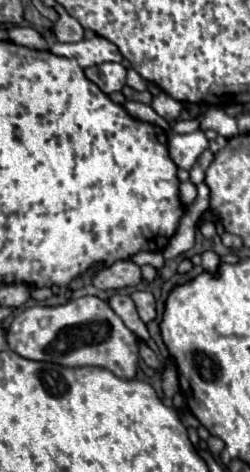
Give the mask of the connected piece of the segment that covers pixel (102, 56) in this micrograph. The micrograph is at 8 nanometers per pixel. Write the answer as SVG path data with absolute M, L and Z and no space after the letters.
M94 36L90 40L80 40L74 44L56 42L56 44L52 44L50 52L56 56L74 58L82 68L96 66L102 62L122 62L120 50L110 40L106 40L102 36Z

